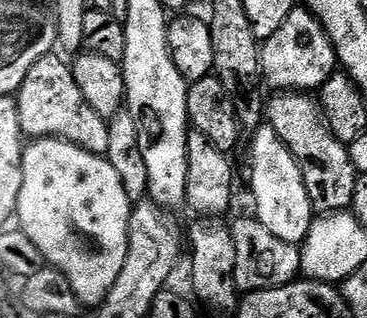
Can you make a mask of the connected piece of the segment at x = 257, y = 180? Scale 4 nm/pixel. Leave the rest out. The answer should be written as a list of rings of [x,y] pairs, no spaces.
[[[262,124],[250,134],[251,137],[251,197],[255,200],[254,216],[277,239],[285,239],[285,243],[302,245],[309,235],[313,222],[313,210],[309,203],[309,193],[305,191],[305,183],[301,179],[301,167],[293,159],[293,155],[281,143],[277,131],[269,124]]]

